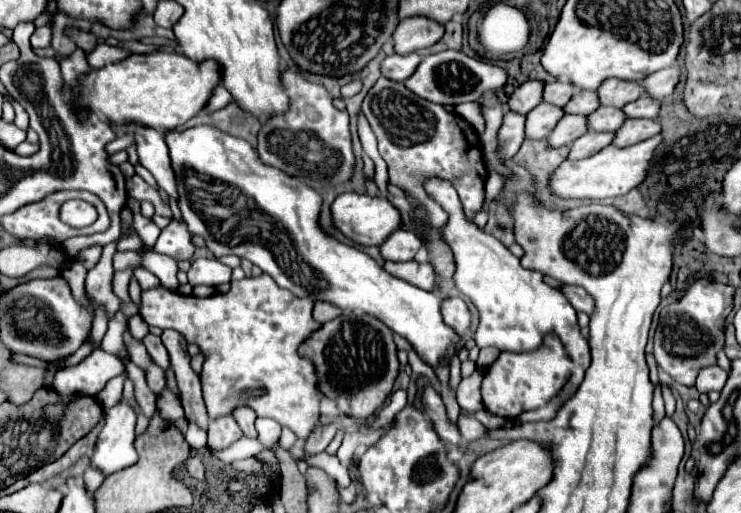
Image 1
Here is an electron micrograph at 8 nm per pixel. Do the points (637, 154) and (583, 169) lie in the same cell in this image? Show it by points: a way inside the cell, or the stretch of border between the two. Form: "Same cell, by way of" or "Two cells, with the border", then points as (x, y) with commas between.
Same cell, by way of (610, 168)

